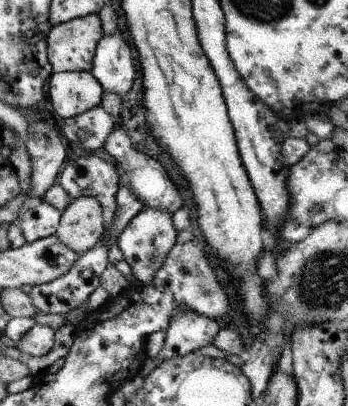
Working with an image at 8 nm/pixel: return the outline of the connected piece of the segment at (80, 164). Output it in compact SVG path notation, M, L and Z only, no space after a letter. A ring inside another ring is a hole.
M94 155L67 161L59 172L57 182L68 192L71 200L93 197L101 204L105 223L110 223L116 209L118 176L113 161Z

